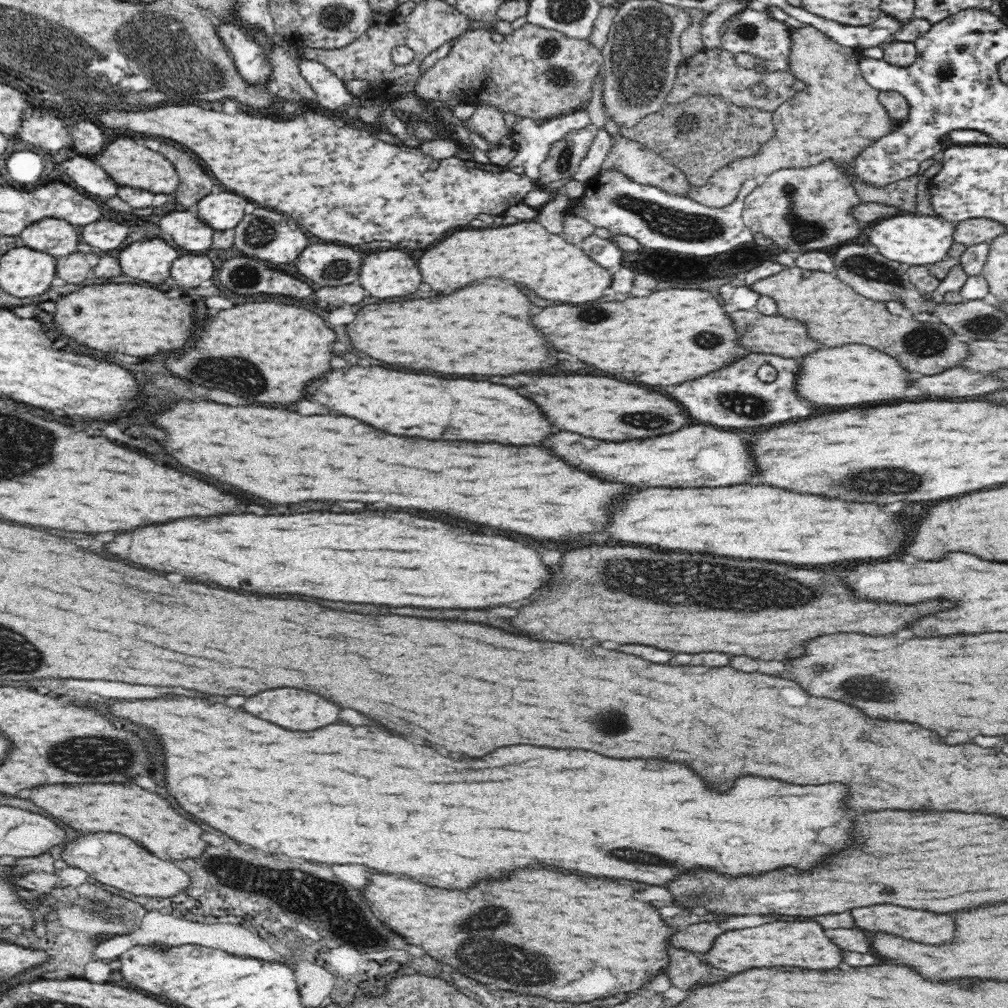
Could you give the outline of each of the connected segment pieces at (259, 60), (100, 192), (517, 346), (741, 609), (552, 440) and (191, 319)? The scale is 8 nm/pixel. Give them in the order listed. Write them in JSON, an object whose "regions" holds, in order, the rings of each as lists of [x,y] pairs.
{"regions":[[[[222,23],[217,26],[218,34],[230,49],[239,73],[248,84],[266,84],[273,87],[270,77],[270,61],[262,55],[262,47],[244,35],[234,23]]],[[[74,156],[66,160],[62,166],[66,176],[84,192],[96,194],[102,198],[116,194],[116,188],[118,188],[116,182],[112,182],[112,178],[108,178],[108,174],[93,160],[88,160],[84,156]]],[[[484,278],[464,288],[458,288],[448,296],[406,302],[380,302],[364,306],[362,310],[358,310],[354,322],[346,326],[346,332],[356,350],[366,352],[368,356],[388,364],[400,364],[404,368],[414,370],[434,370],[444,374],[506,376],[510,372],[544,370],[558,364],[558,360],[554,358],[558,352],[552,350],[546,338],[530,324],[530,316],[530,302],[516,286],[512,286],[508,280]]],[[[592,546],[576,548],[552,568],[552,582],[540,590],[538,600],[518,608],[518,614],[510,618],[512,626],[522,634],[536,640],[564,642],[572,638],[594,638],[598,642],[610,640],[618,644],[642,642],[668,652],[722,652],[732,656],[748,656],[754,660],[786,660],[796,658],[804,652],[804,642],[822,634],[836,632],[860,632],[870,636],[882,636],[908,628],[918,616],[932,614],[952,606],[952,602],[926,602],[920,606],[896,606],[896,604],[874,604],[862,602],[850,596],[850,592],[838,582],[836,574],[822,574],[816,570],[790,570],[790,566],[774,562],[744,562],[708,554],[666,554],[650,548],[632,546]]],[[[688,426],[674,434],[662,434],[632,442],[600,442],[572,432],[550,434],[544,448],[552,450],[564,462],[608,482],[630,486],[668,486],[668,488],[702,488],[702,486],[732,486],[752,480],[754,464],[746,452],[746,442],[740,434],[722,432],[712,426]]],[[[112,283],[85,286],[76,292],[60,296],[60,300],[56,300],[54,304],[56,304],[56,312],[52,316],[56,320],[58,331],[79,344],[84,344],[94,350],[102,350],[102,352],[122,352],[128,356],[174,352],[174,350],[184,348],[192,340],[192,332],[196,326],[196,318],[193,316],[192,307],[188,304],[169,300],[162,297],[159,290],[152,290],[138,284]]]]}

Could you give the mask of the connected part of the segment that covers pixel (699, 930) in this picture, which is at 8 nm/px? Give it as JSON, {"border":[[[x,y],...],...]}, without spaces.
{"border":[[[702,922],[702,924],[692,924],[684,928],[682,932],[676,932],[670,938],[670,944],[676,948],[684,948],[690,952],[706,952],[712,942],[722,934],[724,930],[718,926],[718,922]]]}

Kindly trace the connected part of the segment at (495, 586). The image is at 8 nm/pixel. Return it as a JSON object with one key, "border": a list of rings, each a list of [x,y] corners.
{"border":[[[306,512],[306,514],[290,514],[290,516],[258,516],[258,514],[222,514],[222,516],[212,516],[212,518],[180,518],[164,524],[148,524],[140,526],[128,532],[118,532],[116,538],[110,544],[104,544],[106,552],[116,554],[128,562],[134,562],[136,566],[152,568],[158,572],[168,572],[168,574],[180,574],[186,576],[194,582],[204,582],[204,584],[218,584],[224,588],[236,588],[242,592],[258,592],[258,594],[306,594],[306,596],[316,596],[324,600],[334,600],[334,602],[358,602],[358,604],[388,604],[388,606],[426,606],[426,608],[484,608],[484,606],[494,606],[494,604],[510,604],[518,602],[524,598],[530,598],[538,588],[542,588],[548,578],[548,566],[540,560],[538,552],[532,550],[528,544],[504,538],[504,536],[486,536],[486,534],[476,534],[466,528],[452,528],[440,520],[426,520],[426,518],[416,518],[404,512],[356,512],[356,514],[332,514],[332,512]]]}

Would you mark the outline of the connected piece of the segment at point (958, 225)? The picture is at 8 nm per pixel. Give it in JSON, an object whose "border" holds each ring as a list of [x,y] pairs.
{"border":[[[969,219],[952,222],[952,225],[954,225],[953,240],[966,247],[986,242],[1006,232],[1004,225],[988,219]]]}

